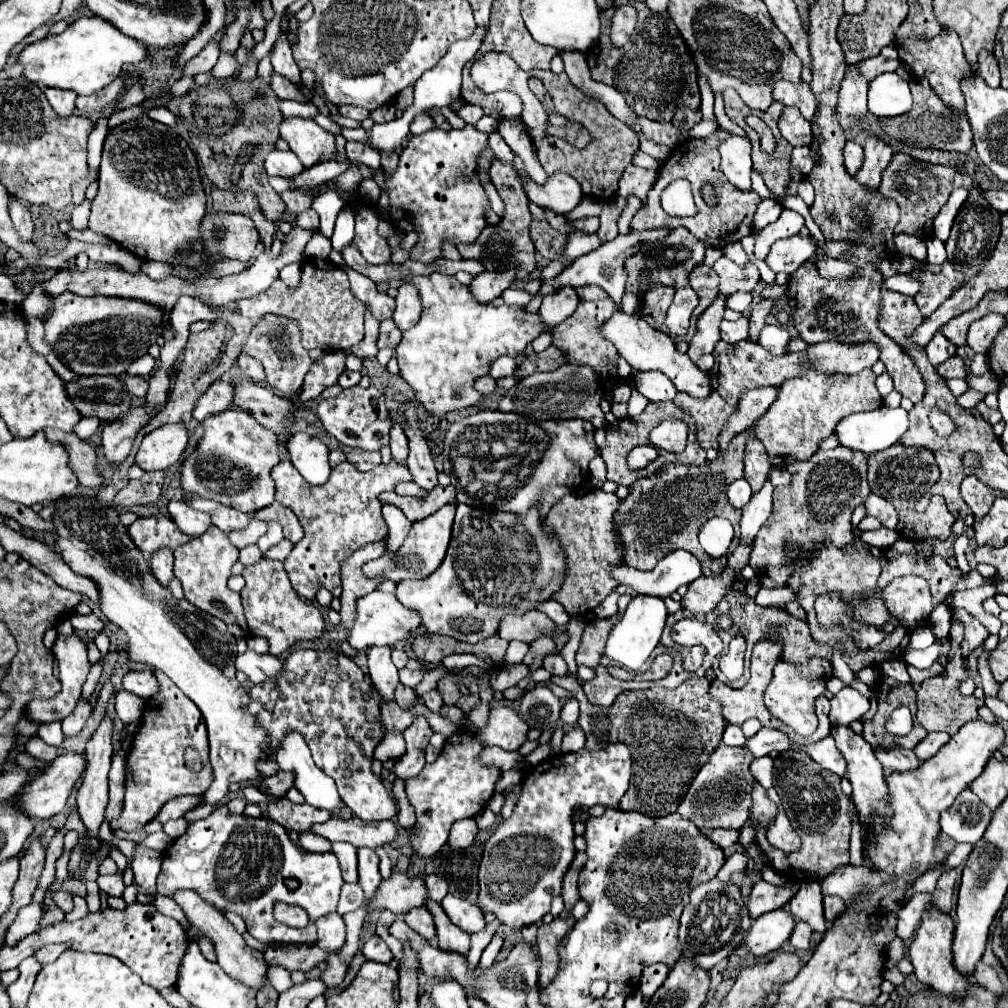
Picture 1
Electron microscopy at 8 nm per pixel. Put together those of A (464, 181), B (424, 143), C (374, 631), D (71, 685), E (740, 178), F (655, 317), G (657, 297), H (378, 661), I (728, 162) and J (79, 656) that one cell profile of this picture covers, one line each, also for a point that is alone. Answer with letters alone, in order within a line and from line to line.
A B
C
D J
E I
F G
H

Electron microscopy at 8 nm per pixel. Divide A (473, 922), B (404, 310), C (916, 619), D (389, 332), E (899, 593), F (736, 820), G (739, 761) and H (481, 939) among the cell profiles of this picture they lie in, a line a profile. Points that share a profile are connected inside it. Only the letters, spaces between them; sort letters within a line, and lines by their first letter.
A
B
C E
D
F G
H

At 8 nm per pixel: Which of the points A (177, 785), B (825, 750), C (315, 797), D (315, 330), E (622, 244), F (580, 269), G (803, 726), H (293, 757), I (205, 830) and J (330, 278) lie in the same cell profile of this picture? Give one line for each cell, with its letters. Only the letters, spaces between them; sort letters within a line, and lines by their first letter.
A
B
C H
D J
E F
G
I

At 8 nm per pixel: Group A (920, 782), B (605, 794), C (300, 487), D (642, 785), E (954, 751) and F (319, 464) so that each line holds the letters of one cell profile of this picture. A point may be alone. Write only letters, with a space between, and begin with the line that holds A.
A E
B
C
D
F

